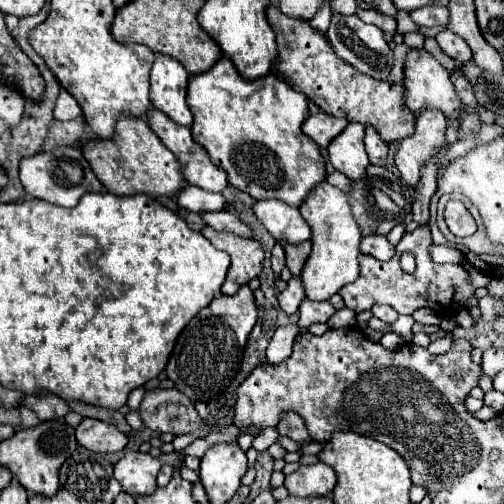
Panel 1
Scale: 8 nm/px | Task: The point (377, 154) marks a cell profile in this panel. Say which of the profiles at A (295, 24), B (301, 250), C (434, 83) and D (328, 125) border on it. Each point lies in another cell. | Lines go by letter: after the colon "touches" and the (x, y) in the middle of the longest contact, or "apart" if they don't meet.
A: touches (378, 133)
B: apart
C: apart
D: apart

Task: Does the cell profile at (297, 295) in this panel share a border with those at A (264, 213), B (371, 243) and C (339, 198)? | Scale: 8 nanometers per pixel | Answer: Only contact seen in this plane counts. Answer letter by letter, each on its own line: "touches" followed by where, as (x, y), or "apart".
A: apart
B: apart
C: touches (304, 287)

